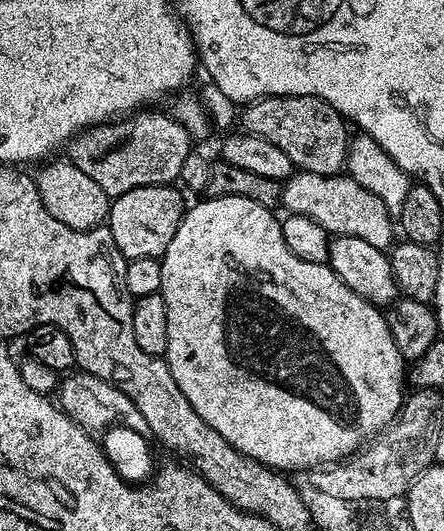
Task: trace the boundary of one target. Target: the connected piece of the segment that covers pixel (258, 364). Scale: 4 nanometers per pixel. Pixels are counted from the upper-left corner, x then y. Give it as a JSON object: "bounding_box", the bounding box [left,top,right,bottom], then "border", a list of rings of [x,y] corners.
{"bounding_box":[159,195,405,473],"border":[[[236,195],[216,199],[207,197],[204,200],[204,203],[196,207],[188,206],[184,210],[181,225],[177,225],[177,233],[173,233],[173,241],[169,241],[169,249],[165,249],[161,257],[159,294],[163,296],[169,317],[165,358],[167,367],[173,373],[173,381],[177,381],[177,389],[185,393],[185,401],[189,401],[197,414],[213,425],[213,429],[217,429],[217,433],[233,445],[233,449],[280,472],[292,473],[302,467],[318,469],[325,463],[336,463],[356,454],[368,440],[394,421],[405,398],[405,360],[389,333],[386,314],[369,301],[357,297],[357,293],[353,293],[353,289],[349,289],[349,285],[345,285],[327,263],[301,261],[297,253],[289,253],[289,245],[285,245],[285,237],[281,233],[281,222],[277,215],[275,219],[276,212],[272,208],[249,201],[249,197]]]}

